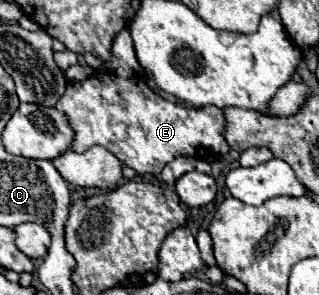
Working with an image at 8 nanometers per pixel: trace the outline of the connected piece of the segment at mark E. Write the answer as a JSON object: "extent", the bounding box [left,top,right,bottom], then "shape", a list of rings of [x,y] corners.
{"extent":[56,72,230,176],"shape":[[[100,72],[82,82],[72,82],[56,108],[68,116],[74,130],[74,152],[84,152],[90,146],[100,144],[140,176],[160,174],[164,164],[176,156],[206,158],[210,154],[224,156],[230,152],[230,146],[222,136],[224,114],[220,108],[184,108],[160,98],[144,80]]]}

